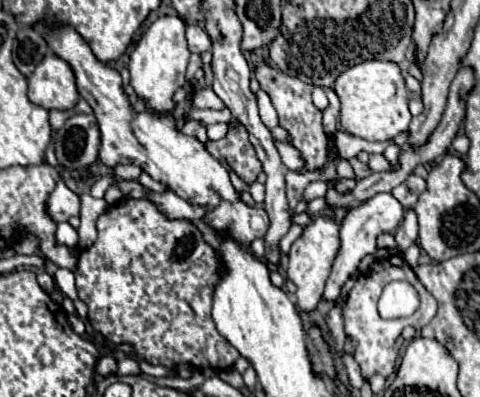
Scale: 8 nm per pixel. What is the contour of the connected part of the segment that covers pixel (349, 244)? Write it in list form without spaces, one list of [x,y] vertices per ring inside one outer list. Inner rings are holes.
[[[377,193],[375,197],[371,197],[367,203],[355,207],[355,209],[349,209],[347,211],[347,217],[343,219],[343,229],[339,231],[339,237],[341,237],[341,247],[339,247],[339,253],[333,261],[333,269],[331,269],[331,275],[327,279],[327,287],[325,287],[325,299],[329,301],[335,301],[337,295],[339,295],[339,289],[341,285],[349,279],[349,275],[357,269],[359,261],[373,253],[377,259],[379,257],[385,257],[389,255],[387,249],[377,249],[375,245],[375,239],[379,233],[389,233],[393,231],[403,219],[403,205],[391,195],[391,193]]]

